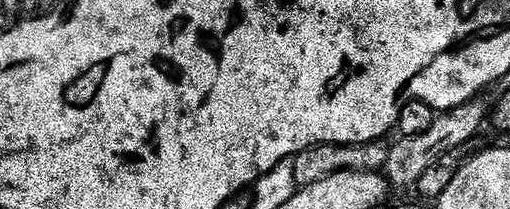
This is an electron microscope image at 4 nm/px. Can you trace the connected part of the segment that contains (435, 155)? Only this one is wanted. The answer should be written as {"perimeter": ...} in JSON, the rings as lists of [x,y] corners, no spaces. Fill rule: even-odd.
{"perimeter":[[[482,100],[466,101],[461,107],[453,107],[440,112],[435,118],[433,127],[429,131],[424,131],[421,135],[412,137],[399,137],[396,145],[389,148],[389,159],[385,176],[392,186],[399,189],[407,189],[418,186],[421,175],[425,175],[425,170],[433,167],[447,153],[459,151],[462,145],[467,145],[479,133],[479,128],[485,125],[485,105],[483,109]]]}

